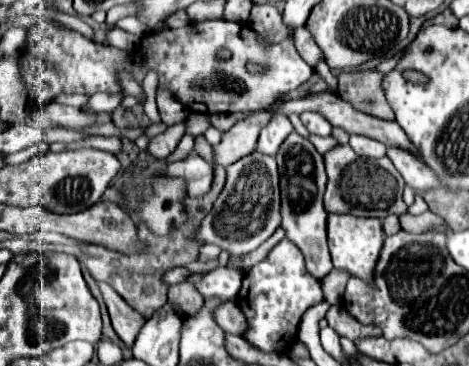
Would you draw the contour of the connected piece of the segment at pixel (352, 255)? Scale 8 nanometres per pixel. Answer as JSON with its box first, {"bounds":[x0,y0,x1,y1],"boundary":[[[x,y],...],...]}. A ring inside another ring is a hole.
{"bounds":[326,213,384,281],"boundary":[[[330,213],[326,229],[328,229],[328,247],[330,247],[334,267],[346,269],[354,277],[370,281],[374,267],[376,267],[376,261],[378,261],[378,253],[382,249],[382,241],[384,241],[380,221],[378,219],[366,219],[366,217],[350,217],[350,215]]]}

